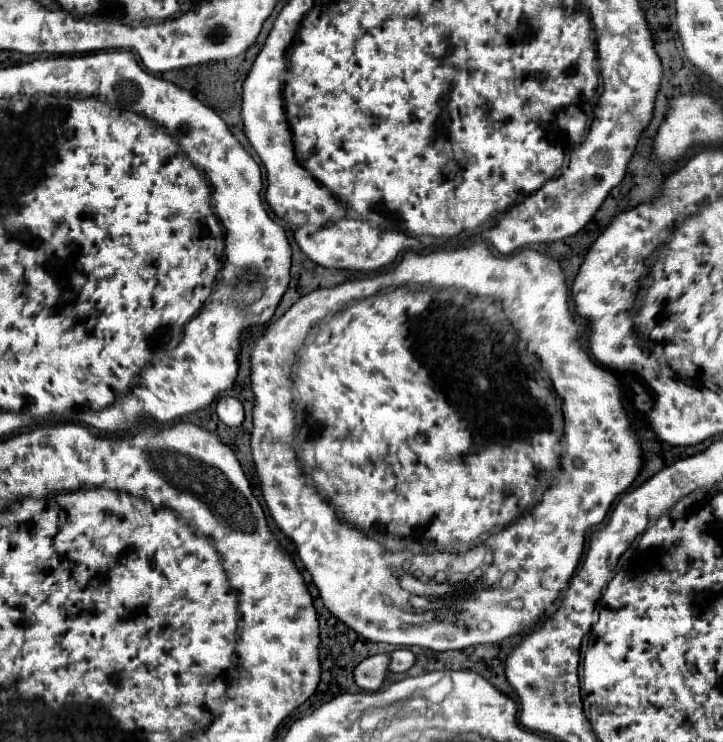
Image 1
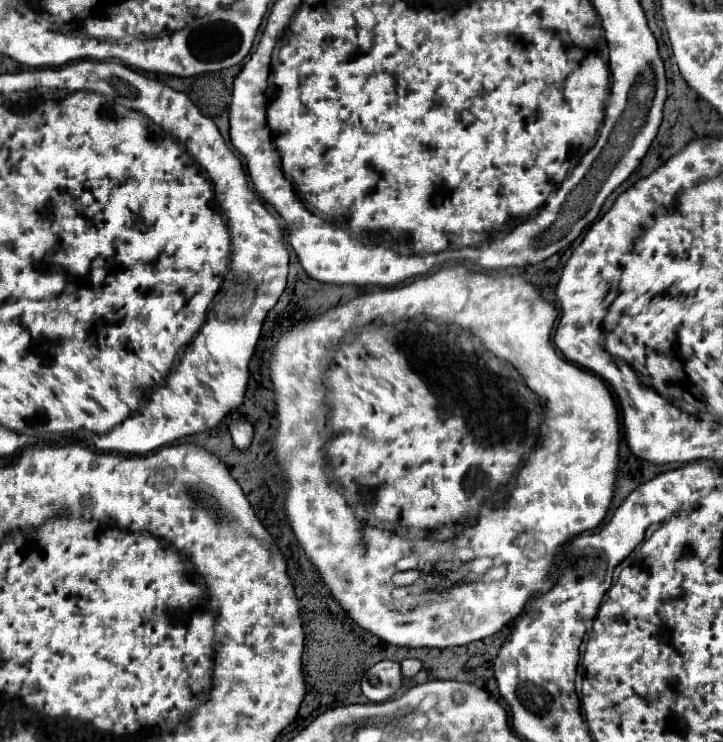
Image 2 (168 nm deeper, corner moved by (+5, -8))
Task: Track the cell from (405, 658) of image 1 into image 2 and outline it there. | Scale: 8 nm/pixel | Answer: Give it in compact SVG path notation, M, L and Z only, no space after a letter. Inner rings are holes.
M407 658L407 660L403 660L401 662L401 670L403 670L403 676L407 676L407 678L411 678L411 676L415 676L419 670L421 670L421 660L415 660L415 658Z

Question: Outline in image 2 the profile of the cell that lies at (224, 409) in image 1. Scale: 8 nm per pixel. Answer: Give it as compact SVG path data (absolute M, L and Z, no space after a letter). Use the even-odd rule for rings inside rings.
M233 420L229 424L229 432L233 436L233 444L235 444L237 450L247 450L251 446L255 430L253 430L253 426L249 422L245 422L245 420Z

